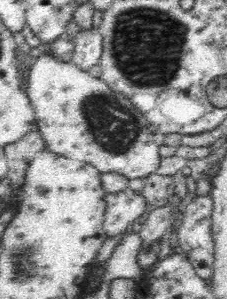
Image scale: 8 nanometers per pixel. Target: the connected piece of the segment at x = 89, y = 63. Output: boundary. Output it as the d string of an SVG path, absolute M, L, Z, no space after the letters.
M92 25L92 28L81 29L72 39L74 43L73 51L69 59L86 71L92 70L99 64L102 54L104 54L104 35L99 27Z

